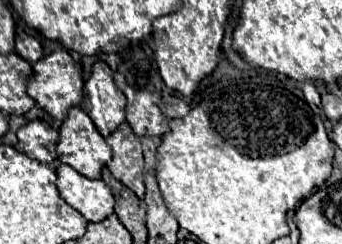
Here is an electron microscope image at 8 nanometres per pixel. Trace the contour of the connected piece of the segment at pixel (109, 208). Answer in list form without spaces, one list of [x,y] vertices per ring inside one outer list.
[[[61,163],[55,181],[59,195],[87,221],[103,221],[113,213],[113,193],[101,179],[87,179],[73,167]]]

